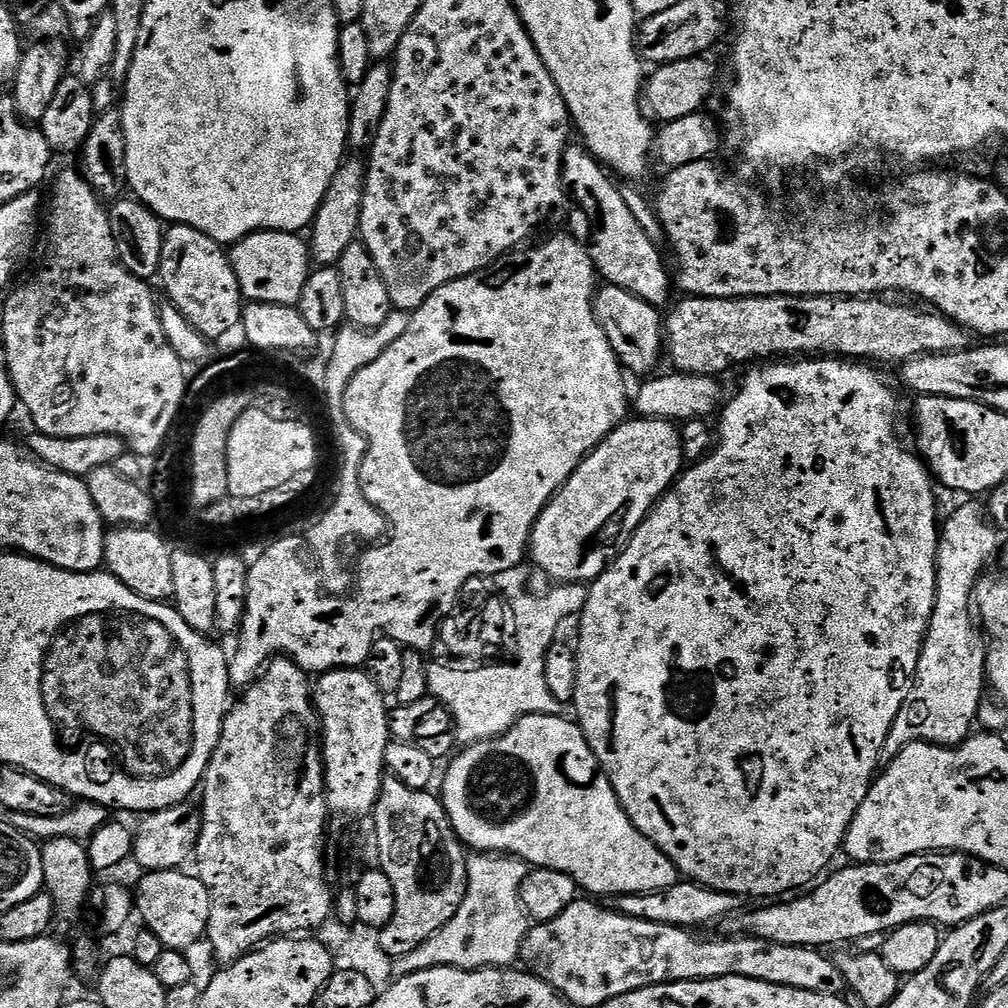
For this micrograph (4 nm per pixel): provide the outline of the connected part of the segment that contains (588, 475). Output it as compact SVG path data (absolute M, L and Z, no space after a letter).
M625 419L574 469L571 478L542 510L532 528L530 560L556 584L579 584L597 580L618 559L649 512L676 483L685 464L680 428L673 421Z

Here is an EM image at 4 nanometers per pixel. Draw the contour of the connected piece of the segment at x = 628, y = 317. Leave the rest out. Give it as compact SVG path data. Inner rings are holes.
M609 283L597 291L594 303L598 322L606 338L610 338L610 346L621 365L639 378L651 377L659 369L656 367L660 364L660 356L662 360L666 352L666 324L661 309Z

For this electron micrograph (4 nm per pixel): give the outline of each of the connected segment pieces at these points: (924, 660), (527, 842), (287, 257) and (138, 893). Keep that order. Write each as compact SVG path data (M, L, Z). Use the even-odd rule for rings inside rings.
M976 498L969 500L972 500L969 504L964 504L949 514L948 521L945 524L943 521L942 531L938 536L936 545L936 605L932 611L928 633L924 639L924 649L918 662L912 693L902 706L902 710L898 710L898 718L884 743L884 751L889 757L898 755L906 745L917 742L941 746L963 744L969 736L973 735L974 725L977 723L976 715L985 699L988 645L981 625L974 615L974 597L976 586L980 583L982 573L985 571L983 568L987 566L988 559L996 552L998 532L986 511L985 505L983 508L976 501L979 499Z
M534 714L533 716L524 716L521 720L516 721L512 725L512 729L504 733L503 736L494 740L482 740L480 743L469 745L463 750L465 752L460 757L457 755L451 761L453 764L449 766L448 773L445 776L443 773L442 784L444 780L444 792L442 791L442 799L446 814L458 834L458 838L469 849L475 850L480 854L507 854L515 856L516 859L523 860L525 864L531 866L533 869L549 868L552 871L560 871L562 874L568 875L583 891L585 888L588 891L585 893L595 894L597 897L612 896L612 898L619 898L622 894L657 892L663 888L674 886L678 882L678 873L674 865L670 862L670 858L666 858L666 854L662 854L662 850L658 850L653 846L634 827L628 815L622 810L622 806L614 794L614 786L610 786L606 774L600 770L598 758L590 750L590 746L584 737L584 732L575 719L569 718L567 715L543 716L542 714ZM496 799L504 800L500 804L500 812L504 815L504 820L500 820L498 813L491 812L487 808L488 800Z
M251 232L230 248L232 269L238 278L240 295L254 304L291 308L299 305L310 273L310 248L303 235L294 232Z
M184 870L148 872L134 888L134 908L144 919L143 927L161 939L165 949L185 950L205 939L210 922L212 899L199 875L187 876Z

